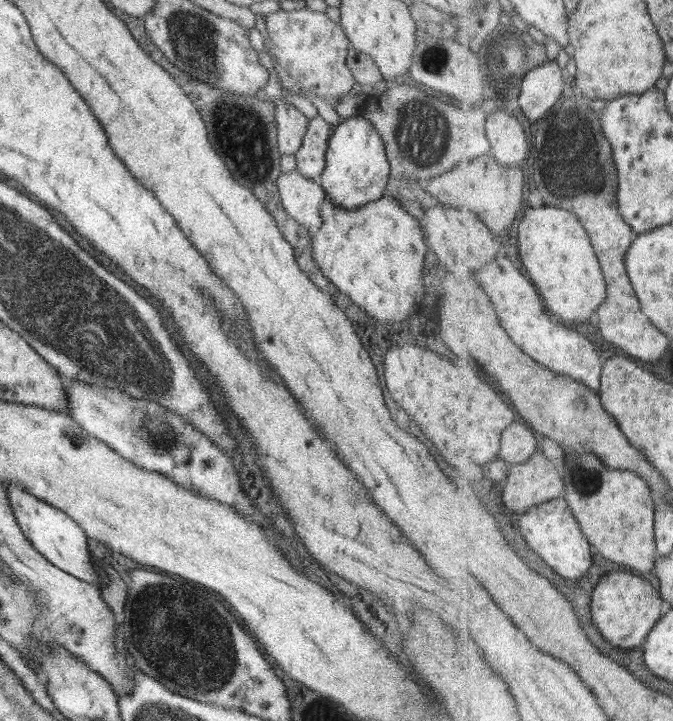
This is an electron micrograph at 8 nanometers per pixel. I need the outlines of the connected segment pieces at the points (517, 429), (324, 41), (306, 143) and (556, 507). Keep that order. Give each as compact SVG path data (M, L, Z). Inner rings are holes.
M521 420L510 426L504 434L504 452L502 456L508 462L527 463L538 452L538 438L535 429L527 421Z
M280 9L264 15L264 22L268 31L264 42L266 52L298 82L302 92L308 92L309 96L333 94L334 99L350 95L356 84L347 66L348 50L352 47L341 26L334 24L326 14L311 9L292 12Z
M322 117L309 120L306 135L295 152L297 169L306 178L314 179L325 170L328 140L334 128Z
M567 497L554 499L531 508L523 513L520 528L528 542L546 558L550 566L554 566L560 574L568 578L582 578L594 572L594 541L584 532L581 520L574 513Z

